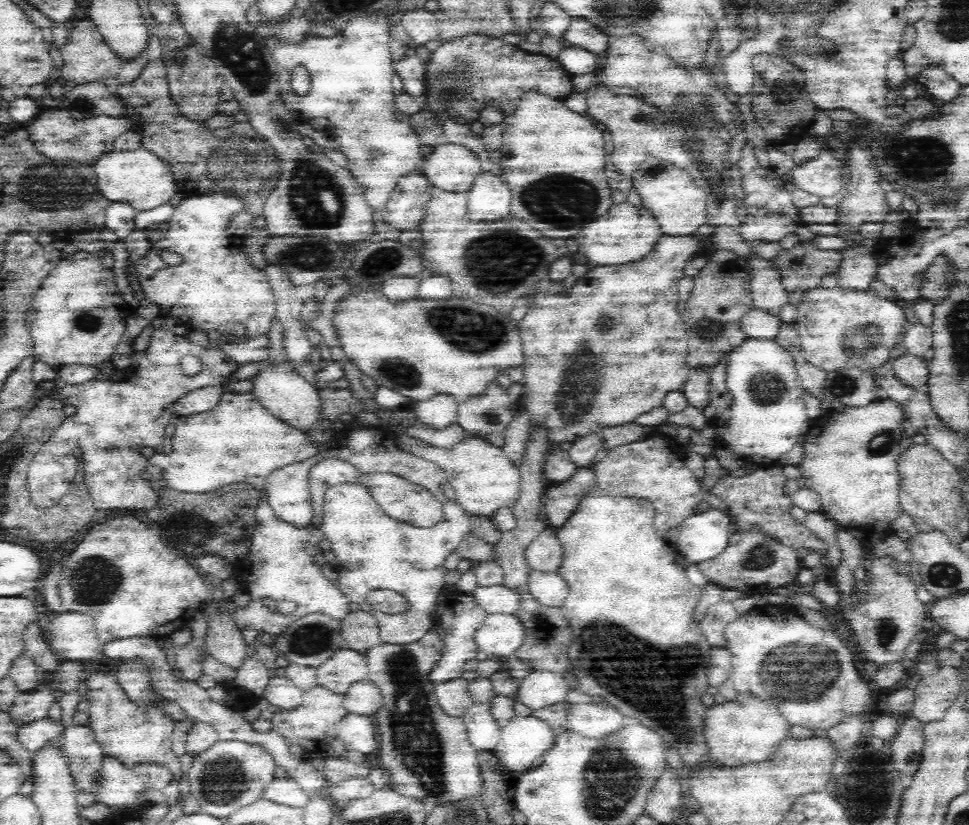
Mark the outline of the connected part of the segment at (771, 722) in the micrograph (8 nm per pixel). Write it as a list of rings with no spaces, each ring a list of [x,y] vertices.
[[[740,692],[734,700],[712,705],[707,710],[706,723],[711,760],[727,766],[770,759],[783,740],[790,736],[793,725],[783,715],[778,701],[772,697],[756,696],[754,692]]]

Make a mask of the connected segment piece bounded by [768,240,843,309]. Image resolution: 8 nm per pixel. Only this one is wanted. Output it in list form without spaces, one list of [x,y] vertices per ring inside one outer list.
[[[807,240],[796,243],[791,249],[782,248],[782,251],[768,260],[768,266],[776,269],[780,285],[786,291],[788,308],[795,309],[808,291],[818,288],[826,276],[838,272],[842,259],[842,250],[822,250]]]

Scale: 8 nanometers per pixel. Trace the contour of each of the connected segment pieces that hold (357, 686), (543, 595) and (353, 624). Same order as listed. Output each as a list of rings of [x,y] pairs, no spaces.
[[[369,678],[352,682],[346,692],[343,707],[347,713],[370,716],[382,706],[383,696],[378,685]]]
[[[530,569],[528,583],[530,592],[544,606],[562,607],[569,595],[568,583],[558,572]]]
[[[357,610],[341,620],[341,635],[346,648],[363,652],[382,644],[379,624],[372,613]]]

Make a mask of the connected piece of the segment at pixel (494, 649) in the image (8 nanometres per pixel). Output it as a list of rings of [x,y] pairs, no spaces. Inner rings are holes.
[[[508,613],[487,614],[473,636],[476,648],[495,659],[509,654],[514,656],[523,638],[522,623],[516,615]]]

